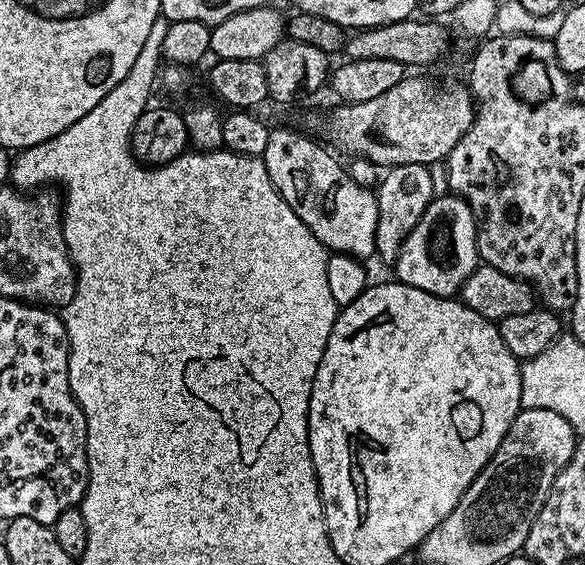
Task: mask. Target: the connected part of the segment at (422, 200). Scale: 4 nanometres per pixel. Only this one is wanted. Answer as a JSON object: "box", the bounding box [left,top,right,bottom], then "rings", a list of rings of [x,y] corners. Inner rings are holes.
{"box":[375,163,435,265],"rings":[[[412,163],[411,165],[399,165],[388,168],[380,176],[375,187],[378,201],[378,224],[375,227],[375,255],[389,265],[396,264],[397,254],[401,251],[403,241],[411,229],[423,217],[423,209],[435,198],[432,185],[431,173],[428,166],[423,163]]]}

